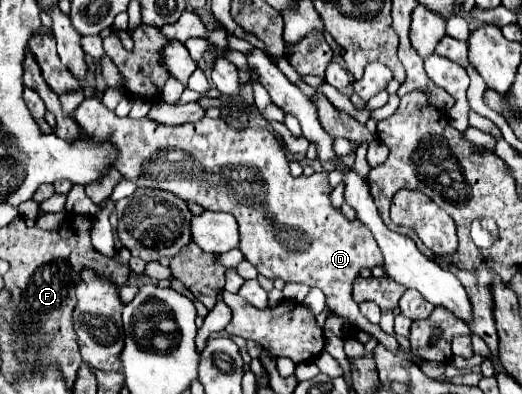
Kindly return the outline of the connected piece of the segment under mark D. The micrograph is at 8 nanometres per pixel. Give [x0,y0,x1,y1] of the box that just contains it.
[73,99,411,361]

